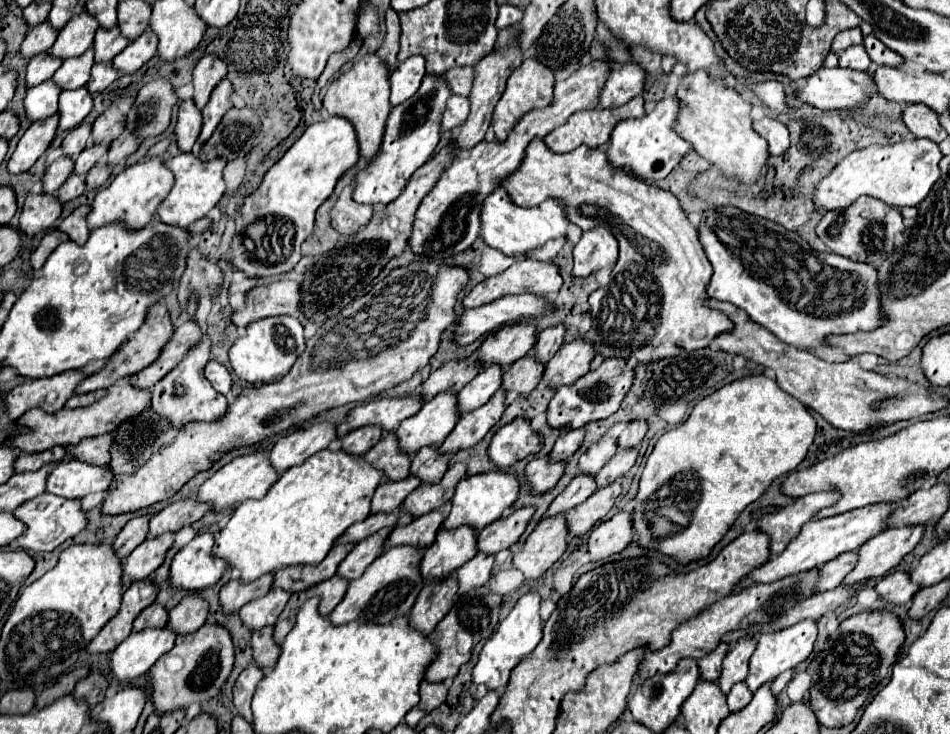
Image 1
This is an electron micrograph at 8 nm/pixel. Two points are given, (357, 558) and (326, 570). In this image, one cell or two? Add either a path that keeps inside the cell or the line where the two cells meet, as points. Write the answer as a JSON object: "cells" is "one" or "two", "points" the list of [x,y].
{"cells":"two","points":[[336,575],[336,571],[339,567],[339,564],[347,557],[347,554],[351,552],[351,550],[353,549],[353,545]]}

